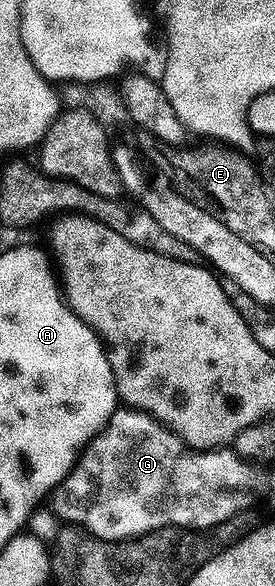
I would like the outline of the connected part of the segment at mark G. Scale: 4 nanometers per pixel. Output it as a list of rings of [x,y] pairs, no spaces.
[[[127,406],[117,407],[116,413],[108,419],[106,422],[106,426],[103,430],[101,430],[93,440],[91,440],[88,445],[84,447],[83,452],[80,453],[79,460],[76,461],[76,465],[72,467],[70,476],[71,479],[67,481],[66,489],[68,488],[68,492],[72,497],[69,498],[68,504],[60,504],[55,505],[54,511],[57,516],[60,517],[61,521],[67,522],[72,526],[79,526],[89,532],[94,536],[98,536],[103,540],[127,540],[131,538],[135,538],[138,536],[144,536],[147,532],[156,532],[157,530],[168,530],[173,528],[190,528],[193,530],[211,530],[216,527],[218,524],[224,524],[226,521],[231,520],[233,518],[239,517],[241,515],[240,511],[243,510],[244,507],[248,504],[248,468],[250,468],[249,461],[245,460],[243,456],[237,456],[235,451],[232,450],[186,450],[186,446],[182,443],[177,436],[173,434],[171,430],[165,428],[163,424],[158,423],[152,416],[147,416],[145,412],[138,412],[134,408],[130,408]]]

